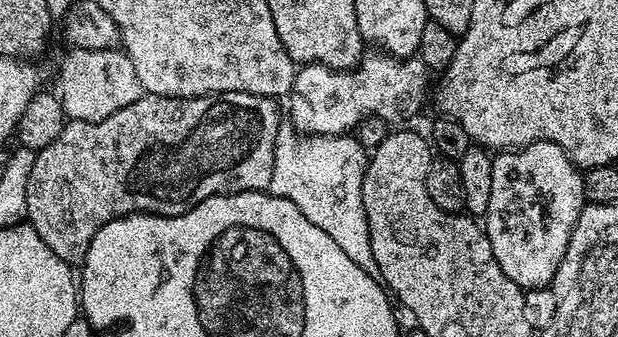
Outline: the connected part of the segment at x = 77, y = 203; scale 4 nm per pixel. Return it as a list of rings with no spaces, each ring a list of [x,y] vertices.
[[[145,92],[141,98],[134,100],[134,104],[126,104],[126,108],[118,108],[118,112],[114,112],[114,116],[106,116],[106,120],[98,120],[97,122],[77,122],[75,120],[65,121],[62,132],[58,132],[58,136],[50,144],[46,144],[46,148],[35,151],[32,159],[32,167],[30,168],[30,176],[26,180],[26,221],[28,225],[34,227],[38,232],[38,236],[42,236],[42,240],[46,240],[46,248],[50,248],[50,252],[54,252],[54,256],[58,256],[62,261],[69,264],[83,263],[86,252],[90,248],[90,244],[94,240],[94,236],[106,224],[110,224],[114,218],[127,218],[129,214],[160,214],[164,218],[173,218],[179,214],[184,214],[187,210],[193,210],[199,202],[205,202],[207,198],[213,198],[215,194],[241,194],[247,190],[262,190],[267,191],[270,184],[270,176],[274,168],[274,144],[276,137],[282,125],[282,110],[278,107],[277,99],[263,98],[257,94],[247,94],[246,92],[226,92],[225,94],[218,94],[209,97],[207,100],[204,98],[167,98],[166,96],[158,96],[157,94],[150,94]]]

